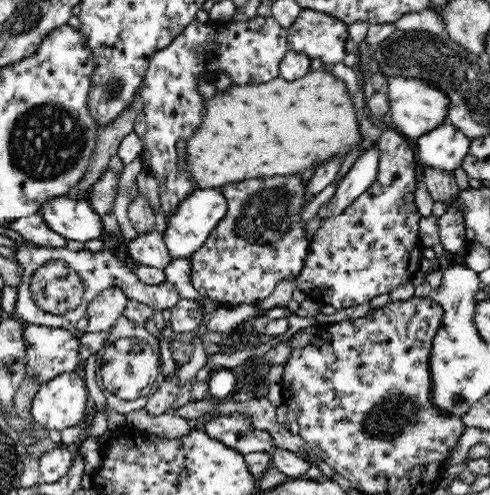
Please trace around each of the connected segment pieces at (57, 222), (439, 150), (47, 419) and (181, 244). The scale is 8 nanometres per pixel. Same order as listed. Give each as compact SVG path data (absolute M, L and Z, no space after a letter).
M58 196L47 201L38 213L48 227L67 240L98 240L102 236L102 217L94 213L85 197Z
M446 120L433 132L412 141L415 156L425 167L454 174L470 151L471 139Z
M62 372L54 380L40 384L30 414L43 431L59 430L82 424L88 404L84 378L76 373Z
M220 189L194 190L180 205L176 212L167 218L167 228L162 234L164 245L173 259L188 259L197 252L210 236L210 232L216 228L218 220L222 220L228 212L228 202L221 194Z

